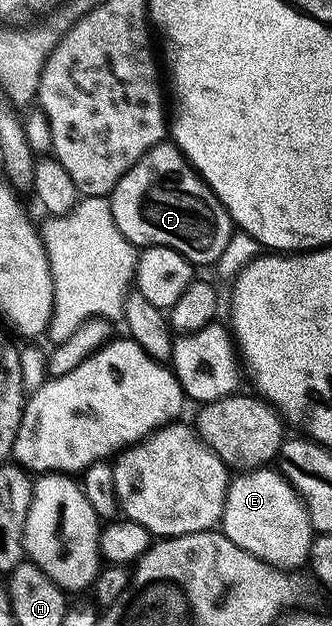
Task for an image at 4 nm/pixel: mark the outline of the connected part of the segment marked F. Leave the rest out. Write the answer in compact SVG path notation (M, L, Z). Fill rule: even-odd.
M172 142L157 144L113 188L109 200L115 224L134 246L167 246L193 265L216 265L235 225L229 211Z

